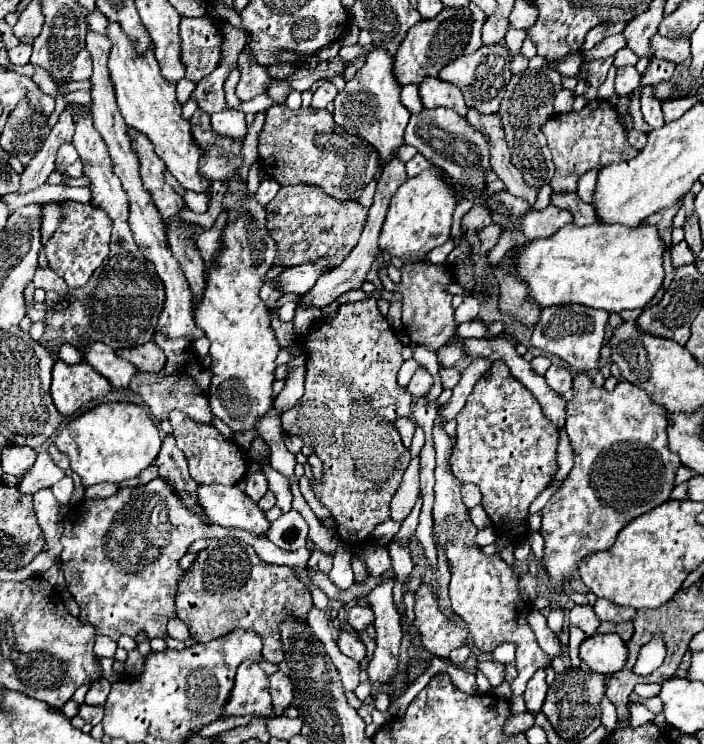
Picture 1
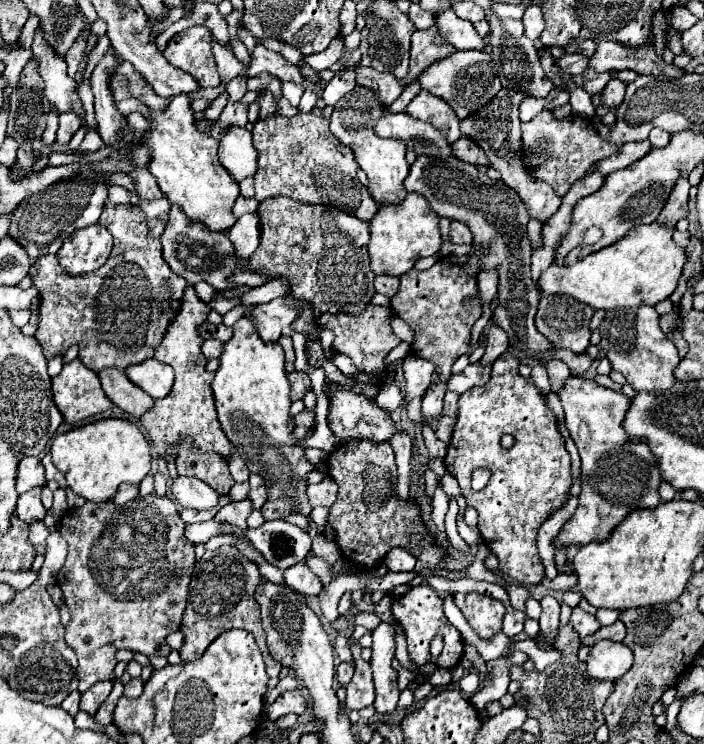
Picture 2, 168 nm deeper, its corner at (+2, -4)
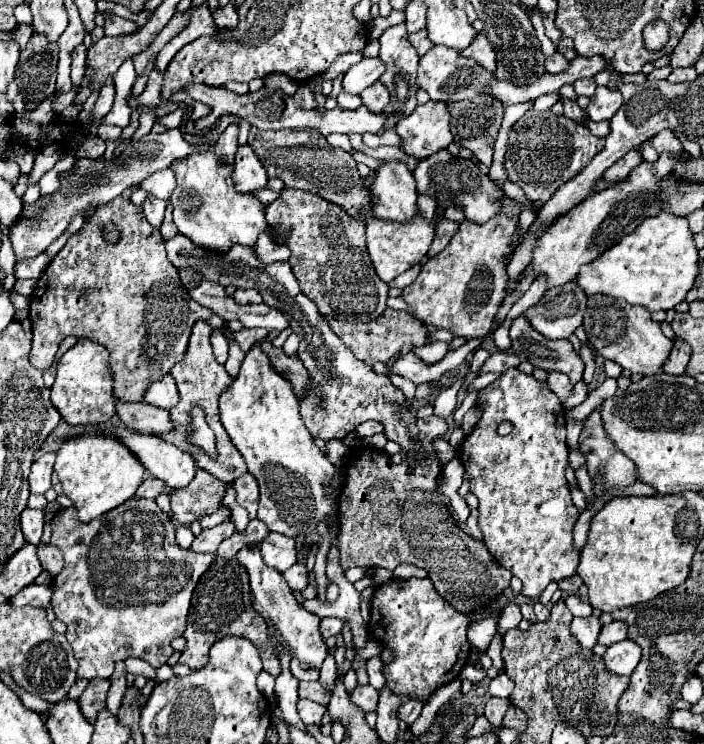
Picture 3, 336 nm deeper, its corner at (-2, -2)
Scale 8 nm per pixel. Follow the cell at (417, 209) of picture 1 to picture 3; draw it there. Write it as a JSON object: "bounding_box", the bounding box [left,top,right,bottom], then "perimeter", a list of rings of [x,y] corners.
{"bounding_box":[366,214,436,284],"perimeter":[[[420,214],[412,220],[412,222],[384,222],[380,218],[374,218],[366,224],[366,248],[370,254],[370,260],[374,264],[376,274],[380,276],[380,280],[384,280],[386,284],[390,280],[394,280],[398,274],[406,272],[408,268],[412,268],[414,264],[418,264],[426,252],[428,246],[432,244],[432,234],[436,226],[430,224],[428,220],[424,220]]]}

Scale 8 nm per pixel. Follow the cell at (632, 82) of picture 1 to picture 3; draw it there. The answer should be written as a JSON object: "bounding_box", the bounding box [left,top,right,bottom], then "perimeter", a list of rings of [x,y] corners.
{"bounding_box":[586,86,622,122],"perimeter":[[[598,86],[596,92],[592,94],[586,110],[588,110],[590,120],[600,122],[600,120],[610,120],[620,106],[622,106],[622,94],[618,90]]]}

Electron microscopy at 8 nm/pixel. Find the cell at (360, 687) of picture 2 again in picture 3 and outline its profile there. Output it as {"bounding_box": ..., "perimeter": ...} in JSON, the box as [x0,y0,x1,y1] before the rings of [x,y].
{"bounding_box":[350,686,378,712],"perimeter":[[[356,686],[350,700],[360,706],[364,712],[374,712],[378,706],[378,692],[372,686]]]}

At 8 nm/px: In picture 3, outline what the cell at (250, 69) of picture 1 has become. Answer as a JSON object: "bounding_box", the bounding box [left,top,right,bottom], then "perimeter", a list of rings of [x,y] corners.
{"bounding_box":[214,124,238,166],"perimeter":[[[230,124],[218,138],[218,142],[214,144],[214,152],[216,158],[226,164],[226,166],[234,166],[234,156],[238,150],[238,126]]]}

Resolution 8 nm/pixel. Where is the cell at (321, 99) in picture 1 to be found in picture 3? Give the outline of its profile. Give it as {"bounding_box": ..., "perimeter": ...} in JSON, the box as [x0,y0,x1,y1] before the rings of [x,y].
{"bounding_box":[344,58,384,94],"perimeter":[[[362,58],[344,74],[344,90],[350,94],[360,94],[364,88],[372,86],[384,74],[384,62],[380,58]]]}

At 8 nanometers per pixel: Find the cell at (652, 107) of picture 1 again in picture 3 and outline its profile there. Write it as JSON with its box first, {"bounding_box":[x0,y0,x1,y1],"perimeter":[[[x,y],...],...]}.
{"bounding_box":[652,130,682,158],"perimeter":[[[670,130],[658,132],[652,138],[652,146],[658,150],[658,154],[668,154],[670,158],[676,158],[676,156],[682,154],[682,144]]]}

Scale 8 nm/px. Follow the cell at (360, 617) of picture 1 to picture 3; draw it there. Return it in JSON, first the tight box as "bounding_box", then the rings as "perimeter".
{"bounding_box":[320,618,342,640],"perimeter":[[[322,618],[320,620],[320,636],[328,640],[330,636],[336,636],[342,630],[342,620],[338,618]]]}

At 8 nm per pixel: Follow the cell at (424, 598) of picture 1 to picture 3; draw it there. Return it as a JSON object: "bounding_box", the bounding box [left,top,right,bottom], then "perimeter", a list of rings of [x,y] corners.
{"bounding_box":[366,578,472,704],"perimeter":[[[392,578],[376,586],[366,630],[376,642],[382,642],[388,650],[392,650],[394,658],[382,664],[388,690],[426,704],[440,686],[458,678],[472,652],[466,638],[468,624],[468,616],[448,606],[448,602],[436,594],[428,578]]]}

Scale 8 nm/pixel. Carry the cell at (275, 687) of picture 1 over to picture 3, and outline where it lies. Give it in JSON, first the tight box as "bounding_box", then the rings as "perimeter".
{"bounding_box":[298,700,326,724],"perimeter":[[[298,700],[298,714],[304,724],[322,724],[322,716],[326,714],[326,706],[320,706],[312,700]]]}

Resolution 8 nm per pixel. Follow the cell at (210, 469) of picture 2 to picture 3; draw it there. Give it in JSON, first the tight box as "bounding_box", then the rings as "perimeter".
{"bounding_box":[170,470,226,526],"perimeter":[[[196,470],[192,482],[170,496],[172,516],[178,524],[190,526],[206,514],[218,510],[223,500],[226,483],[205,470]]]}

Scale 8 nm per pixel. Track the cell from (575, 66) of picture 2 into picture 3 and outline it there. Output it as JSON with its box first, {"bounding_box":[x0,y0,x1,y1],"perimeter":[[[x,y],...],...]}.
{"bounding_box":[544,52,568,74],"perimeter":[[[554,52],[550,58],[544,60],[544,68],[548,74],[558,74],[568,68],[568,60],[560,52]]]}

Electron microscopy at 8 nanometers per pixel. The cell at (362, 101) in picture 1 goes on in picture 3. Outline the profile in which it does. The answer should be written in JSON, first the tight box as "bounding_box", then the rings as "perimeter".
{"bounding_box":[372,162,418,222],"perimeter":[[[382,162],[372,184],[376,218],[410,222],[418,214],[416,182],[404,162]]]}

